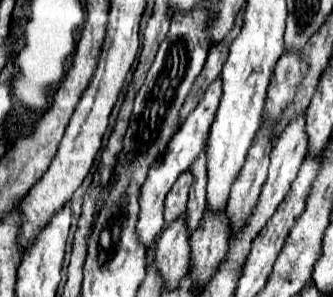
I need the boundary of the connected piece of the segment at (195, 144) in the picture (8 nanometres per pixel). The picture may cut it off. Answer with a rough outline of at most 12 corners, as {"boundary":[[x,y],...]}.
{"boundary":[[220,80],[168,142],[140,188],[136,238],[146,250],[164,228],[176,178],[204,148]]}

